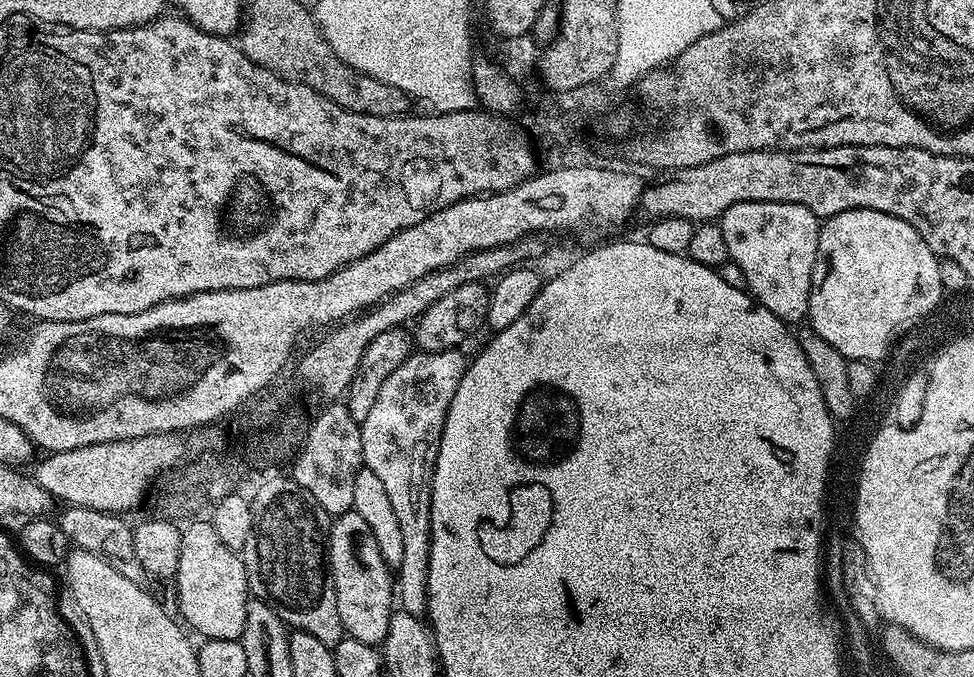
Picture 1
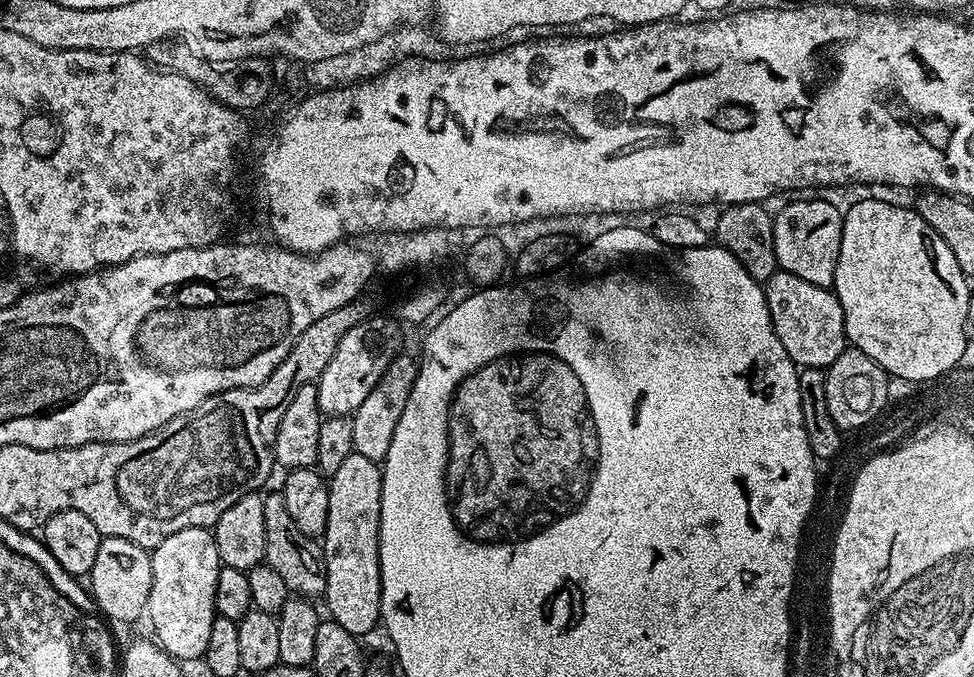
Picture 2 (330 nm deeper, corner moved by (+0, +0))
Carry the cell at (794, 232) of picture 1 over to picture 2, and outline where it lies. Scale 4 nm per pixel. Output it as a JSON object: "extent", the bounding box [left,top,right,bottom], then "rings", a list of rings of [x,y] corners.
{"extent":[772,200,844,288],"rings":[[[796,200],[772,218],[774,254],[781,272],[798,274],[814,286],[832,288],[834,270],[838,266],[838,250],[842,246],[844,212],[828,200]]]}

